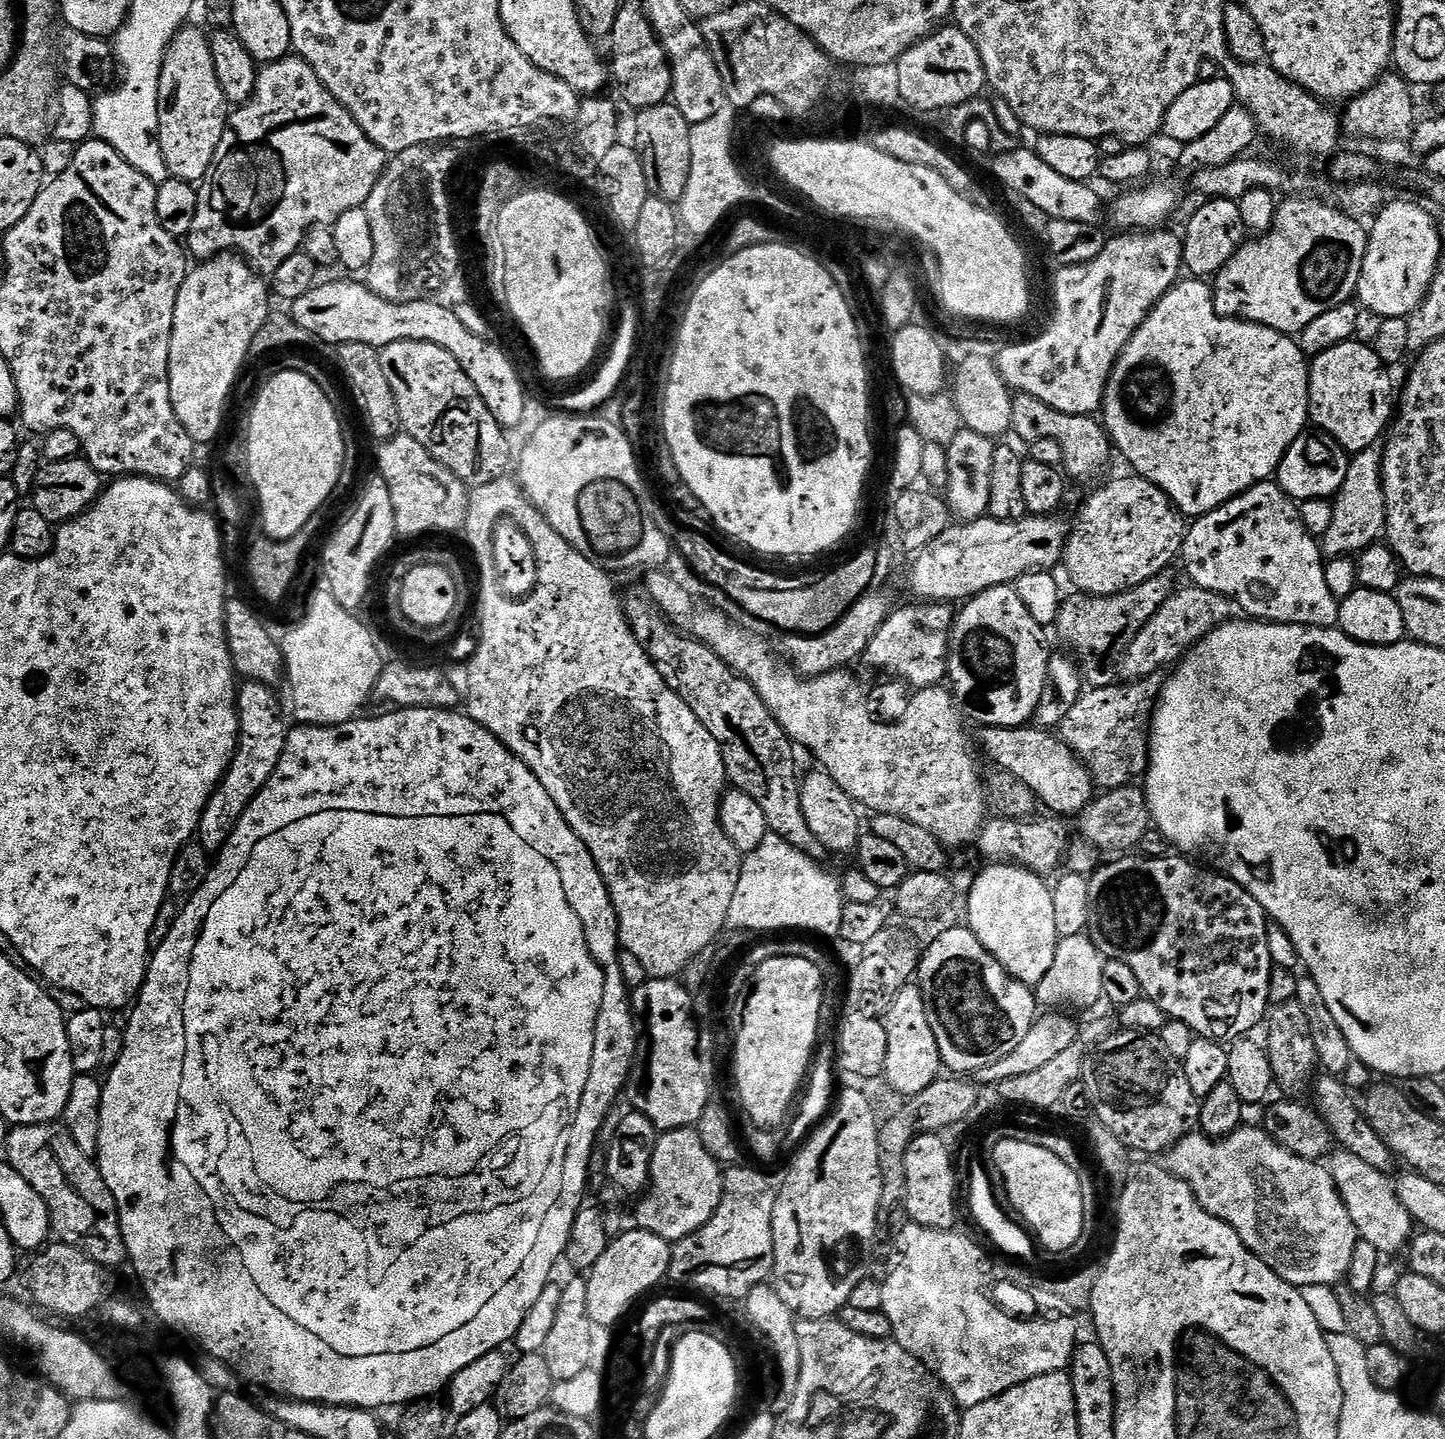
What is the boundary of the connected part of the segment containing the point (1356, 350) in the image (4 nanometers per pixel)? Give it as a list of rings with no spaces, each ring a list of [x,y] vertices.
[[[1355,339],[1347,340],[1315,357],[1308,373],[1308,414],[1311,423],[1317,424],[1321,433],[1331,436],[1349,454],[1369,451],[1375,445],[1372,443],[1385,435],[1394,416],[1392,380],[1388,377],[1388,372],[1389,369],[1378,358],[1375,347],[1359,343]]]

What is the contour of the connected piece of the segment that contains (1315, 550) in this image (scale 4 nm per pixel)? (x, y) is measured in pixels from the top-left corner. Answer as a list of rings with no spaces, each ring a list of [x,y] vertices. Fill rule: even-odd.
[[[1265,482],[1256,484],[1253,488],[1247,488],[1241,496],[1235,496],[1233,500],[1227,500],[1222,506],[1218,506],[1212,512],[1207,512],[1204,516],[1195,517],[1191,521],[1184,537],[1184,547],[1182,549],[1182,561],[1184,568],[1188,571],[1188,576],[1193,585],[1198,588],[1205,588],[1211,592],[1217,592],[1219,596],[1226,596],[1233,601],[1237,609],[1240,608],[1249,617],[1257,616],[1257,621],[1271,622],[1276,626],[1303,626],[1306,628],[1334,628],[1340,623],[1340,600],[1336,598],[1327,586],[1326,574],[1324,573],[1326,557],[1318,543],[1317,537],[1312,536],[1306,530],[1306,526],[1300,517],[1300,510],[1297,501],[1285,494],[1281,490],[1279,483]]]

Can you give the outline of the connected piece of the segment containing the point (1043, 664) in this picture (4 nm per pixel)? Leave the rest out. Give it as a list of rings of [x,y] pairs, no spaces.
[[[1003,584],[997,588],[986,590],[982,594],[973,596],[971,600],[963,605],[961,612],[955,613],[952,621],[952,636],[948,640],[948,656],[947,656],[947,683],[950,685],[950,691],[955,699],[957,709],[965,717],[968,716],[976,723],[976,726],[983,727],[1004,727],[1004,728],[1023,728],[1029,723],[1028,720],[1036,712],[1036,707],[1040,704],[1040,699],[1044,696],[1044,690],[1049,687],[1048,681],[1048,660],[1050,657],[1050,649],[1044,645],[1045,629],[1039,622],[1032,617],[1030,610],[1026,610],[1026,606],[1022,602],[1022,598],[1018,598],[1015,587]]]

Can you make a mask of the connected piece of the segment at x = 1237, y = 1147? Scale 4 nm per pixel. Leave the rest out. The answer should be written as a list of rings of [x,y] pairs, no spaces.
[[[1241,1126],[1228,1136],[1220,1139],[1212,1139],[1211,1136],[1205,1134],[1189,1134],[1184,1136],[1176,1144],[1172,1145],[1166,1153],[1166,1167],[1173,1176],[1180,1180],[1185,1180],[1190,1186],[1190,1190],[1194,1190],[1196,1201],[1206,1209],[1210,1214],[1214,1214],[1214,1218],[1222,1218],[1222,1222],[1226,1222],[1238,1234],[1238,1238],[1242,1238],[1242,1242],[1258,1257],[1262,1262],[1266,1262],[1266,1266],[1270,1266],[1270,1270],[1279,1272],[1281,1278],[1288,1284],[1295,1284],[1297,1288],[1302,1289],[1311,1284],[1325,1284],[1336,1286],[1347,1277],[1348,1271],[1351,1270],[1351,1259],[1354,1255],[1354,1248],[1358,1239],[1358,1233],[1354,1222],[1350,1218],[1350,1210],[1346,1210],[1346,1206],[1340,1197],[1340,1191],[1336,1189],[1334,1178],[1329,1174],[1327,1167],[1323,1163],[1315,1160],[1307,1160],[1298,1154],[1294,1154],[1290,1150],[1286,1150],[1278,1142],[1274,1142],[1268,1137],[1263,1127],[1247,1128]]]

